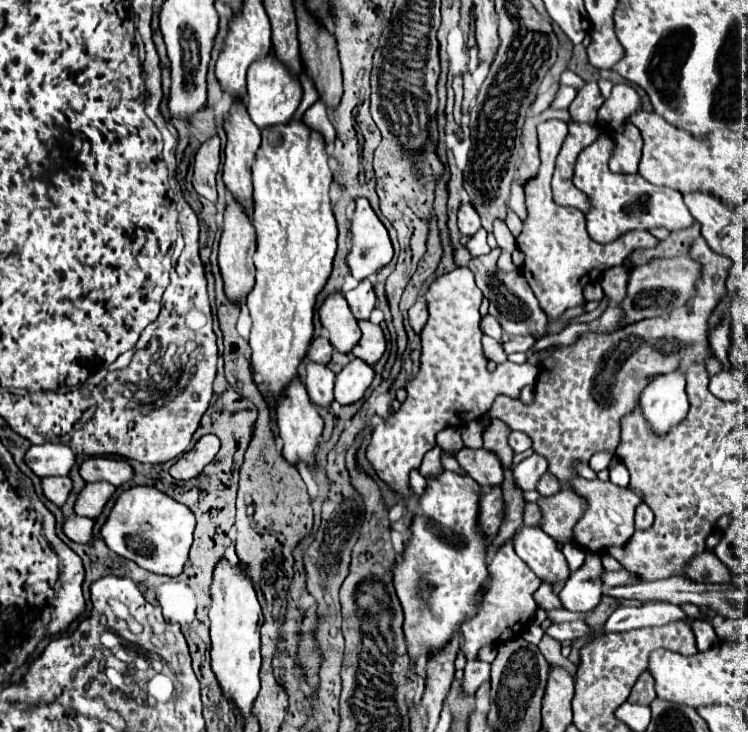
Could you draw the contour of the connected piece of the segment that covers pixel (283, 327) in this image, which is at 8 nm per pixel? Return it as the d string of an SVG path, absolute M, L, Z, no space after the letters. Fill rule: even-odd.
M288 121L286 125L272 125L262 129L262 143L256 151L252 165L252 183L254 183L254 213L252 223L258 233L258 249L254 253L256 263L256 285L248 293L248 309L252 317L252 365L258 375L262 375L262 387L268 393L268 399L276 403L284 387L298 377L298 365L308 351L312 341L314 325L314 303L316 295L322 291L324 283L332 271L332 259L336 255L336 219L332 213L330 185L332 169L328 165L330 155L326 153L324 137L310 127L304 127L304 121Z

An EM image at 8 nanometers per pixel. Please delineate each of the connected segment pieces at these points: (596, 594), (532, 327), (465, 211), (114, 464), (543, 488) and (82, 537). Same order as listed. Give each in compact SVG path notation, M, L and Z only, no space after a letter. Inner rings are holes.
M588 553L584 565L578 571L570 573L564 589L558 593L562 607L566 611L576 611L576 613L592 611L602 597L600 573L604 573L600 555Z
M494 249L492 253L488 253L484 257L474 257L468 263L468 267L476 275L476 285L480 287L482 295L490 303L490 315L496 317L496 321L502 325L502 329L508 335L534 335L534 337L546 335L548 317L544 315L542 307L538 305L538 299L536 299L534 291L528 287L528 281L524 279L524 275L520 275L520 271L504 273L502 269L496 267L496 261L498 261L498 255Z
M468 203L468 205L462 205L460 211L458 211L458 229L462 235L466 237L472 237L478 229L480 229L480 217L476 213L476 209Z
M86 457L80 465L80 477L84 481L108 481L114 487L128 483L134 477L132 467L122 459L106 459L106 457Z
M546 471L542 475L542 479L538 481L538 487L536 487L536 491L540 495L556 495L556 491L560 491L560 489L562 489L562 483L550 471Z
M80 515L64 517L64 523L62 523L62 531L66 533L66 537L74 543L84 543L84 545L92 541L92 527L94 527L94 521Z

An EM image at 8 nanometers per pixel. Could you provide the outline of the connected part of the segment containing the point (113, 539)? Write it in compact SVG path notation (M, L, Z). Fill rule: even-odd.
M136 485L122 491L106 517L106 523L100 527L100 535L110 551L134 561L146 571L168 577L182 573L192 545L192 531L194 513L160 489L148 485Z

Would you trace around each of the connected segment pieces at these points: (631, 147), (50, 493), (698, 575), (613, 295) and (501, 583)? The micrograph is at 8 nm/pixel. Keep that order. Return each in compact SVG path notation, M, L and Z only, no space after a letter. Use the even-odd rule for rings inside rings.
M627 122L620 129L612 134L614 143L614 153L610 159L610 169L614 173L638 173L638 163L640 163L640 155L642 155L642 135L639 129L631 122Z
M44 477L42 479L42 493L46 499L62 507L70 495L72 481L68 477Z
M702 551L696 559L690 559L682 575L696 583L728 583L732 579L732 571L728 571L712 551Z
M624 265L612 267L602 275L602 287L604 293L610 297L612 305L620 305L626 295L626 283L628 283L628 269Z
M508 541L494 553L492 563L488 565L488 575L492 575L492 579L488 579L488 591L484 591L480 611L472 619L468 619L464 627L460 627L464 635L462 651L466 653L468 659L464 669L464 685L462 685L466 693L476 693L476 689L490 679L490 665L480 663L476 659L478 649L484 645L498 645L512 637L518 637L526 629L534 609L538 607L534 601L534 593L540 587L540 579L536 579L532 569L514 553L512 541Z

